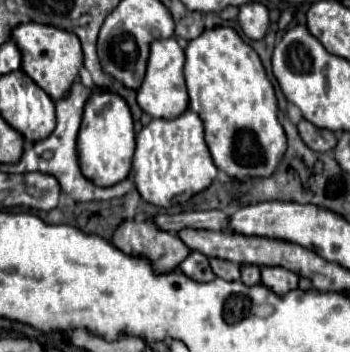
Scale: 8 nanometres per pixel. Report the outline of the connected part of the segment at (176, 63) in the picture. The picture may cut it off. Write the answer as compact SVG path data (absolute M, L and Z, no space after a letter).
M175 38L155 40L151 44L147 72L141 88L137 90L137 102L143 108L143 112L147 112L151 118L177 118L183 110L187 110L189 96L183 78L183 64L185 64L185 54Z

